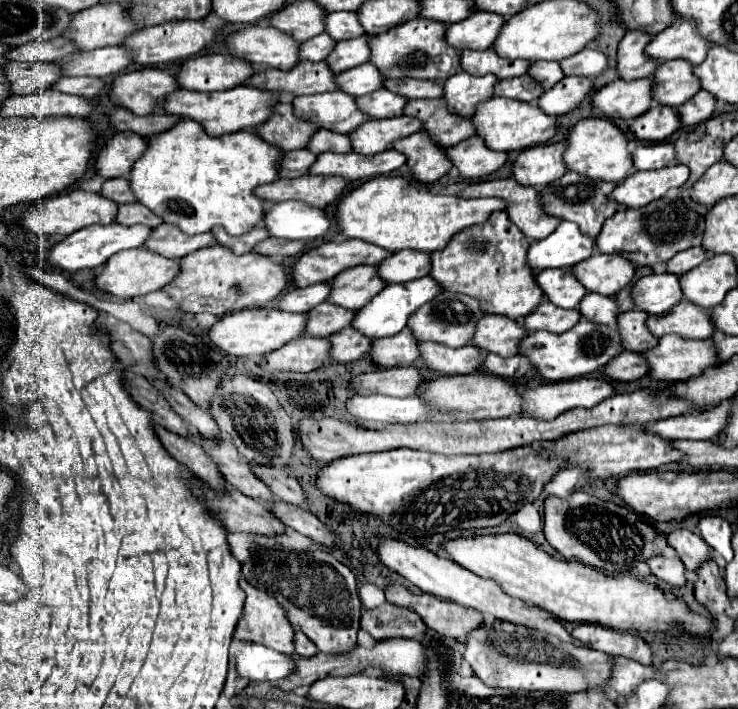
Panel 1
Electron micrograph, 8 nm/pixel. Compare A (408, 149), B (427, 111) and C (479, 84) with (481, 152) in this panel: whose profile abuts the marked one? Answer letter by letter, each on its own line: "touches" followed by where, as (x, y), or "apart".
A: touches (448, 157)
B: touches (461, 140)
C: apart

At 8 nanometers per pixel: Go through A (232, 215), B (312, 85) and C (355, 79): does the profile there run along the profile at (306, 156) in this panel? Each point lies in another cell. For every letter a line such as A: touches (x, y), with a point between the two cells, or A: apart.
A: touches (279, 165)
B: apart
C: apart

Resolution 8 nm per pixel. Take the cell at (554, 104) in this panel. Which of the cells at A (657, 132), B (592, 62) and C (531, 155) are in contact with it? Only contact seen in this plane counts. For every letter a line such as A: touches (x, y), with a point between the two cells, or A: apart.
A: apart
B: touches (580, 75)
C: apart

